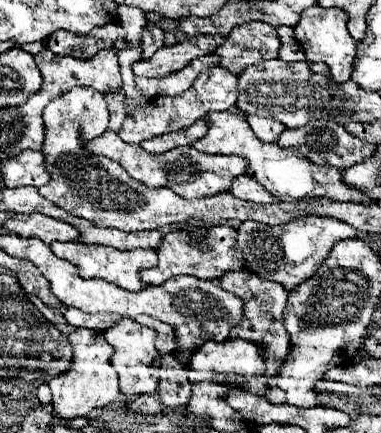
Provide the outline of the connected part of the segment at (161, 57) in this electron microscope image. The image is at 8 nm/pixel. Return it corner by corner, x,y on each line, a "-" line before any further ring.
197,35
179,41
173,47
161,47
151,59
133,63
133,73
139,77
165,77
169,73
181,71
195,57
213,53
225,37
221,35

